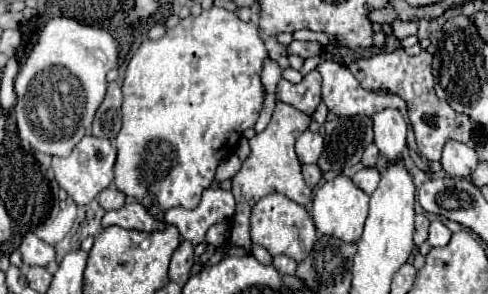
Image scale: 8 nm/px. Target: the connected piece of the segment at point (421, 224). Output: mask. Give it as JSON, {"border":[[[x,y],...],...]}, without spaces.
{"border":[[[418,214],[418,220],[416,220],[416,232],[414,232],[414,244],[420,246],[426,238],[428,238],[428,218],[424,214]]]}

